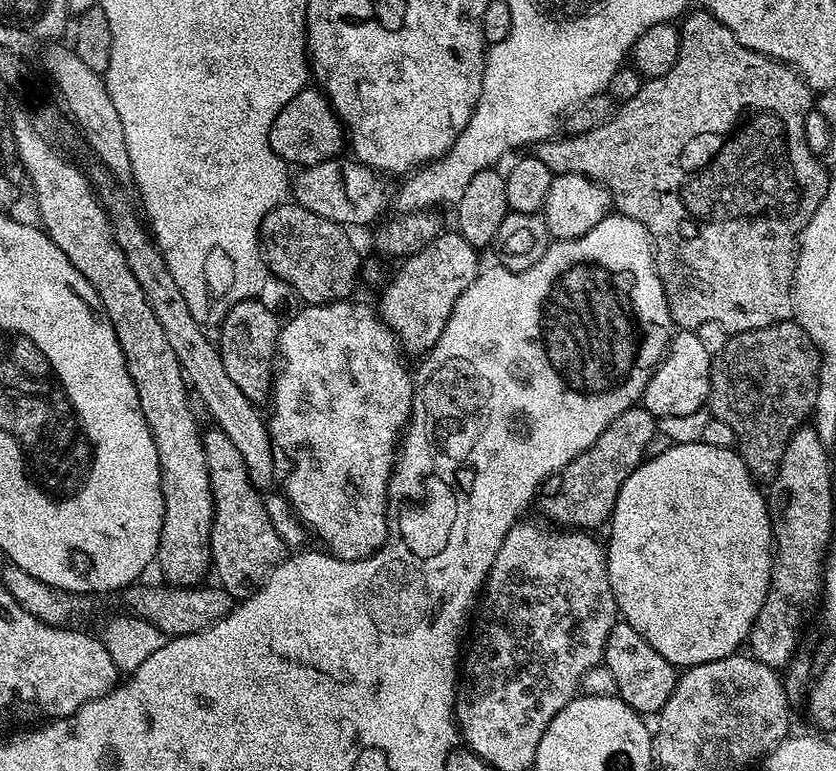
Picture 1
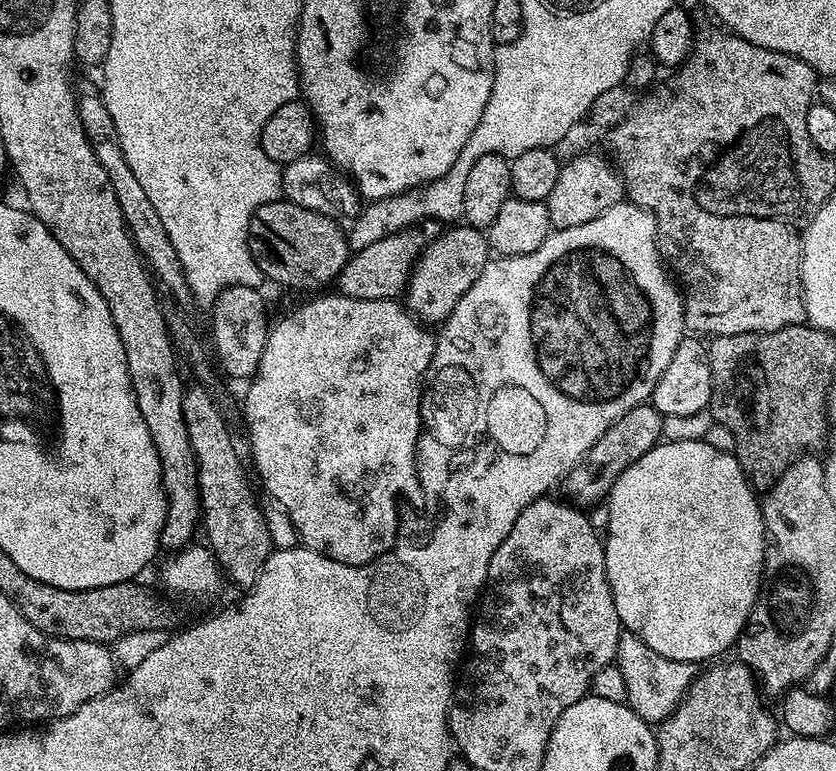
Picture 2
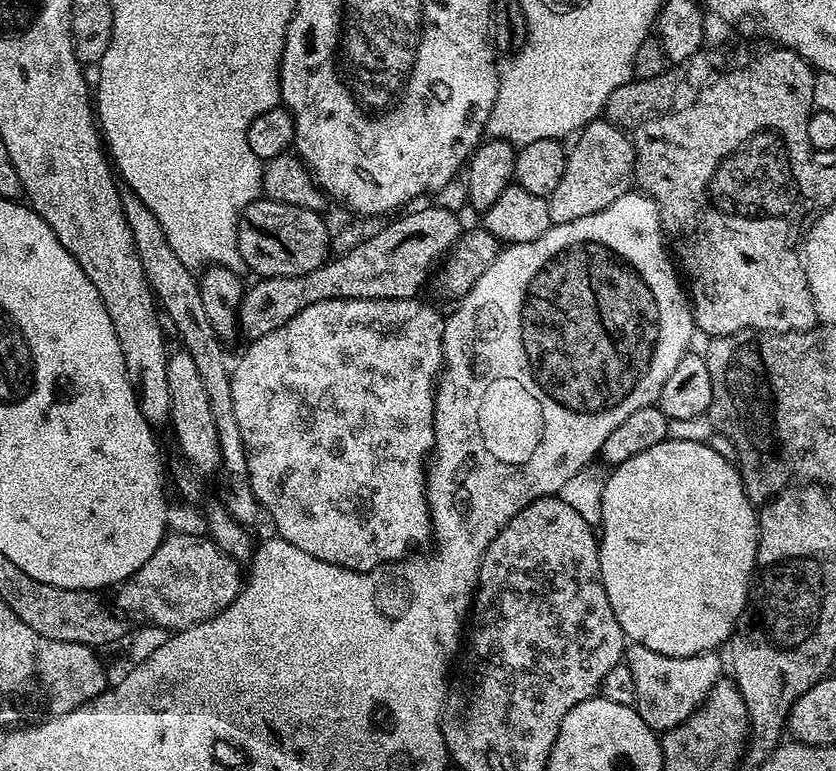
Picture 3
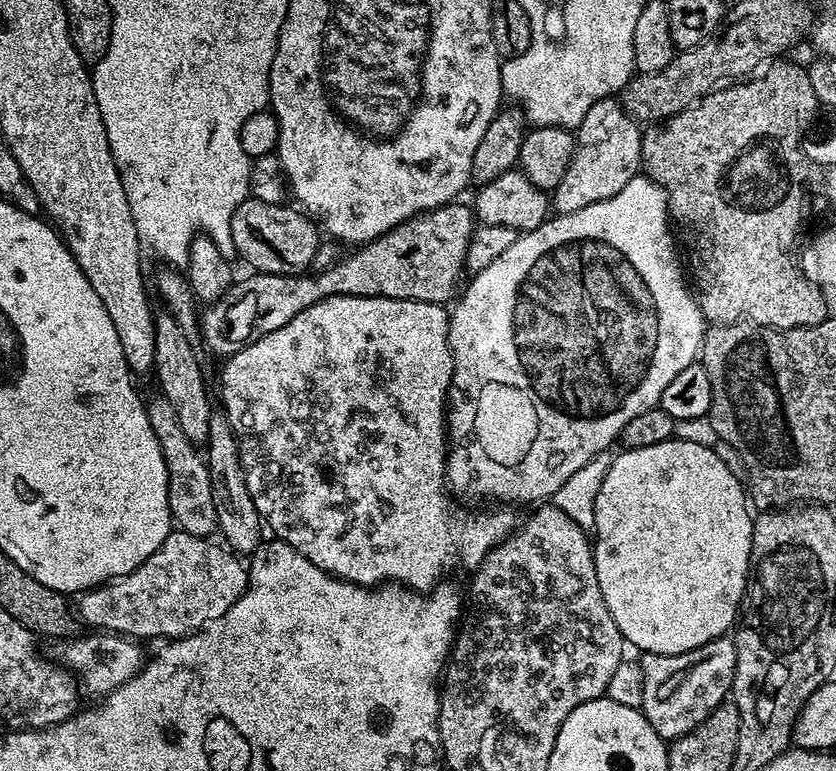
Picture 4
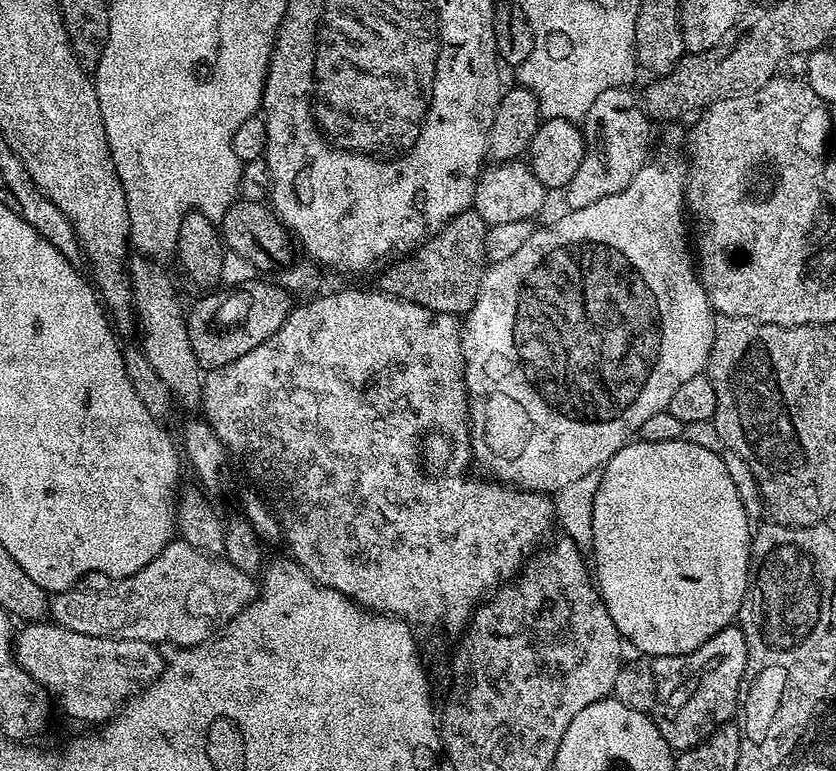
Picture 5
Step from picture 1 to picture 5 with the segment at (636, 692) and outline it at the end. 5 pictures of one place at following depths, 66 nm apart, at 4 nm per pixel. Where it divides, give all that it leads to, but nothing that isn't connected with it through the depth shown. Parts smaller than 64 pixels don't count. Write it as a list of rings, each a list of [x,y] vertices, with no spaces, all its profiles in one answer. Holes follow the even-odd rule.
[[[729,626],[718,630],[714,638],[702,642],[698,650],[685,656],[658,656],[651,661],[653,678],[656,680],[656,702],[654,705],[654,719],[662,738],[677,753],[693,748],[701,740],[708,737],[709,730],[717,724],[727,724],[733,719],[732,707],[737,707],[742,696],[742,685],[746,680],[748,668],[748,651],[744,629],[740,626]]]

